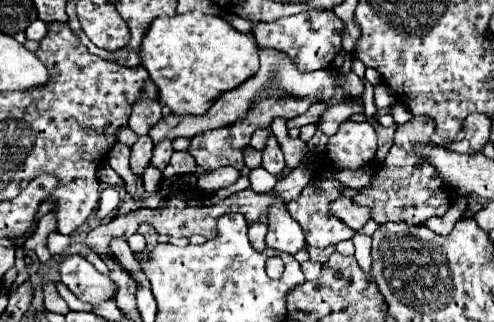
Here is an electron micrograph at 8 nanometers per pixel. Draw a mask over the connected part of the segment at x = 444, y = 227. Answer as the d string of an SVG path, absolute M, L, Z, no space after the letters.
M457 198L457 202L451 204L451 208L447 210L445 216L439 216L439 218L433 216L433 218L429 218L429 220L425 222L425 226L427 226L429 230L433 230L435 234L447 236L447 234L453 230L455 222L461 218L461 212L465 210L465 206L467 206L467 200L465 200L465 198Z

